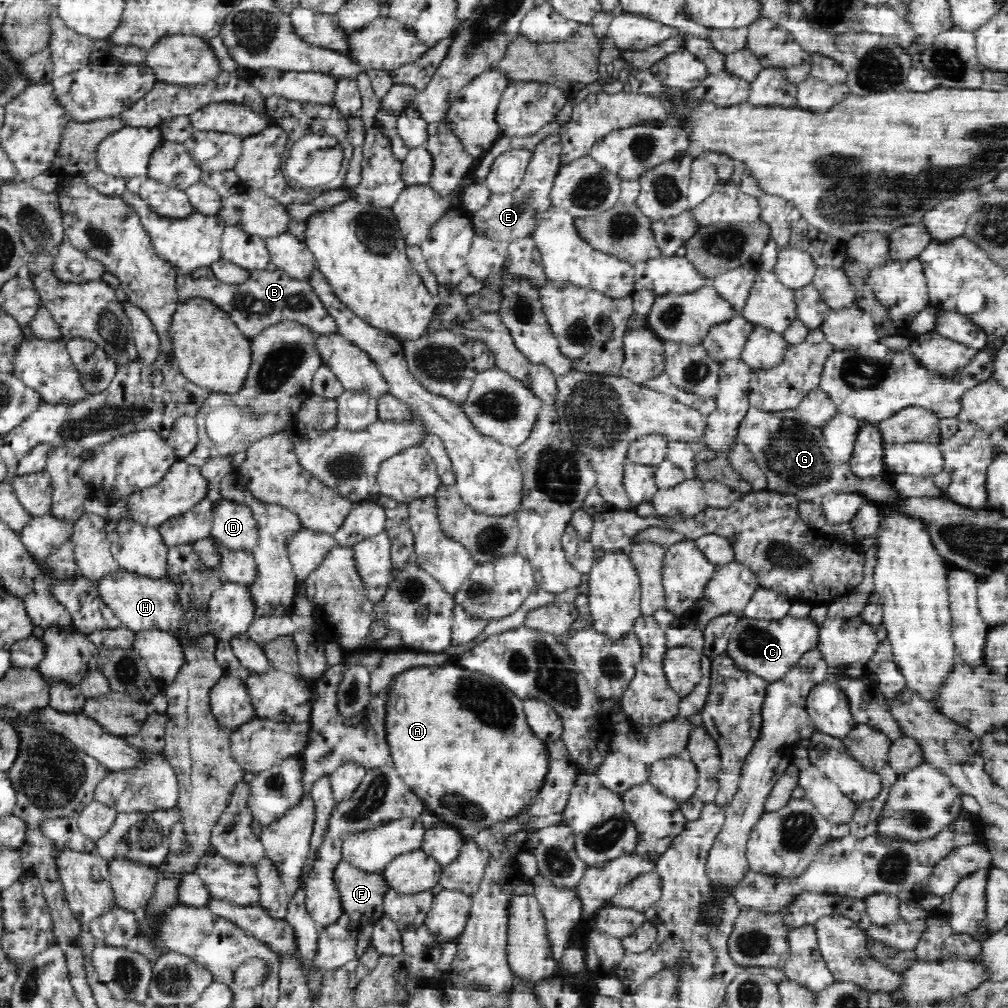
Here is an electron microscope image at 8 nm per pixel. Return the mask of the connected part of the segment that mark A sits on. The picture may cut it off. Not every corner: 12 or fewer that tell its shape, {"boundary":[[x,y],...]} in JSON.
{"boundary":[[452,661],[396,676],[392,764],[429,812],[527,812],[547,742],[523,699]]}

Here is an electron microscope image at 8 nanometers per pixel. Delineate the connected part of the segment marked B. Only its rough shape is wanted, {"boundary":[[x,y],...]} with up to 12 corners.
{"boundary":[[211,266],[177,274],[248,338],[276,323],[337,333],[310,283],[284,269],[229,285]]}

